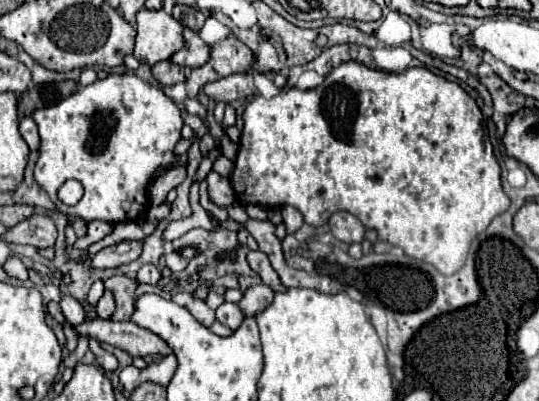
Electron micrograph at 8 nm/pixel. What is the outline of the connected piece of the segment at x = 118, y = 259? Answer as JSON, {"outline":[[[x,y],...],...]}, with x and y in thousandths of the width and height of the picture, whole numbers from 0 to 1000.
{"outline":[[[221,603],[202,618],[191,618],[165,648],[165,668],[217,668],[254,648],[262,633],[262,603]]]}

